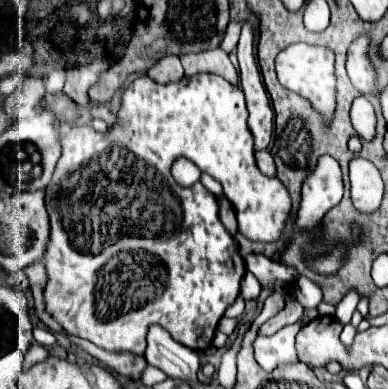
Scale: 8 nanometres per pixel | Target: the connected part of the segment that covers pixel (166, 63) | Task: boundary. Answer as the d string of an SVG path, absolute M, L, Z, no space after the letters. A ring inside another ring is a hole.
M167 55L163 59L159 59L151 69L149 69L149 79L155 83L171 83L171 81L179 81L183 77L183 67L179 57L175 55Z

